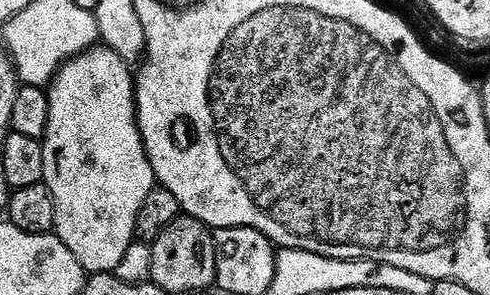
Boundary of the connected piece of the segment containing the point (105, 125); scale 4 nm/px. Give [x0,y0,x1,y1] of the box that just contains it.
[43,44,157,275]

